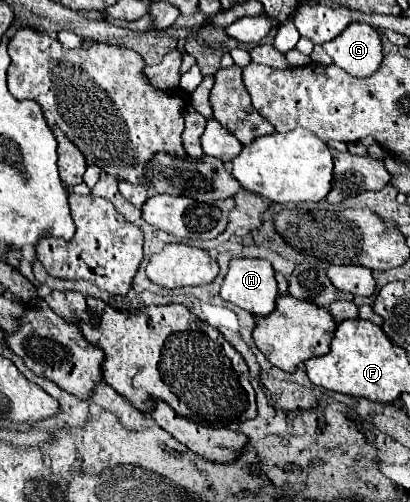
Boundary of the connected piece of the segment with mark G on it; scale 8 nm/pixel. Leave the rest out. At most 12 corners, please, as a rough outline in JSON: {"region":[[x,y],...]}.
{"region":[[352,22],[324,44],[334,66],[372,76],[382,62],[380,34]]}

